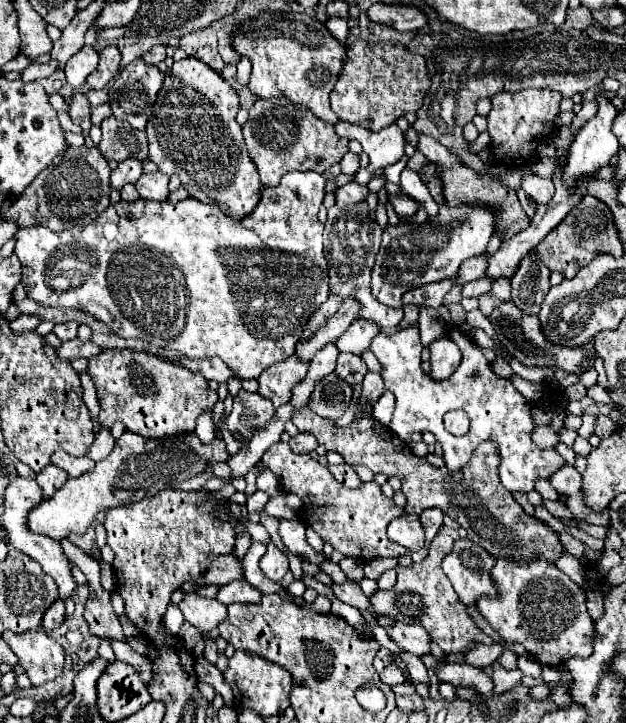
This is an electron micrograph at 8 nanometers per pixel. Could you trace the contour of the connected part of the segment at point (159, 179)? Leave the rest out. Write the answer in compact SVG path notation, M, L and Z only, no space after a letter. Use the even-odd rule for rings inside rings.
M162 172L142 174L134 184L142 200L166 200L168 196L168 178Z

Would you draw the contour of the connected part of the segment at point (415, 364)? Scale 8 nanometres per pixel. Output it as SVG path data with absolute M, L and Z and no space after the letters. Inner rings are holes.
M416 328L398 330L394 334L380 332L372 340L372 352L382 364L382 378L386 388L396 396L396 410L390 422L390 430L398 434L404 442L410 442L410 434L414 430L418 432L432 432L436 440L442 444L444 460L448 470L460 470L468 464L472 452L480 442L494 440L502 448L502 464L500 464L500 480L510 492L530 492L534 490L536 480L550 478L556 470L566 466L566 460L554 450L554 448L538 448L532 442L532 430L536 428L532 420L532 408L526 402L526 398L514 388L510 380L498 378L492 372L490 362L484 358L482 350L476 348L472 338L460 328L450 328L448 338L460 348L462 362L454 376L450 376L444 382L434 382L430 376L426 376L420 368L420 332ZM478 372L478 376L474 376ZM462 408L470 416L470 432L466 436L452 436L444 428L442 416L448 410ZM444 410L444 412L436 412Z

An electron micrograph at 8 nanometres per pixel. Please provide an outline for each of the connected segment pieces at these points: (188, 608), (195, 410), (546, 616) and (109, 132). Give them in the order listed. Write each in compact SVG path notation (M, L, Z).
M194 592L184 594L178 608L184 614L184 620L196 626L200 632L208 632L216 628L226 618L226 606L218 604L214 598L202 598Z
M102 350L98 356L92 356L88 360L86 372L90 374L96 386L100 402L96 422L108 430L118 420L126 426L128 432L134 432L144 438L190 434L196 428L196 418L202 412L212 410L218 402L218 394L208 388L206 378L202 374L190 372L188 368L170 362L164 356L156 356L144 350Z
M496 558L494 582L498 582L500 598L482 598L478 610L506 642L526 646L530 656L548 666L560 666L572 656L586 658L592 654L594 622L586 612L586 594L554 564L542 562L542 558L528 564Z
M114 116L102 120L102 140L98 144L100 154L106 160L148 160L148 140L142 130L134 130L128 122L116 120Z

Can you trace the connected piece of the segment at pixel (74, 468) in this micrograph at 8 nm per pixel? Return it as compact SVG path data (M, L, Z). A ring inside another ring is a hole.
M58 450L56 454L52 454L52 464L62 468L62 470L66 470L70 478L78 478L84 472L94 468L94 462L90 458L84 458L84 456L82 458L74 458L74 456L66 454L64 450Z

